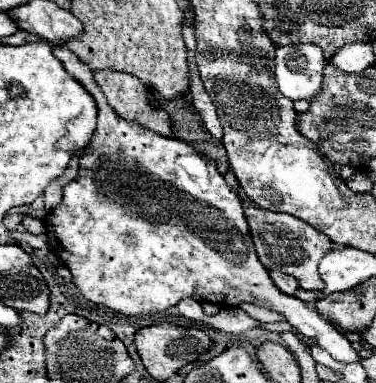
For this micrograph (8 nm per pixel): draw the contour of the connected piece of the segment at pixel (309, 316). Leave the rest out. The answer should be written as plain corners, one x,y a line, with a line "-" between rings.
51,45
51,49
53,55
61,59
63,67
87,87
99,107
97,131
89,147
81,153
79,175
63,187
63,201
55,207
55,213
49,211
45,217
49,245
71,271
73,283
81,295
91,303
105,305
123,315
153,315
157,311
167,311
181,299
195,299
199,303
211,301
227,307
253,303
285,315
303,337
321,345
333,359
359,363
359,353
331,323
327,323
315,309
305,307
303,301
283,295
271,283
269,271
257,259
243,213
243,201
239,193
225,183
215,161
179,139
163,137
141,125
119,119
107,99
99,97
95,79
91,79
91,69
71,49
63,45

